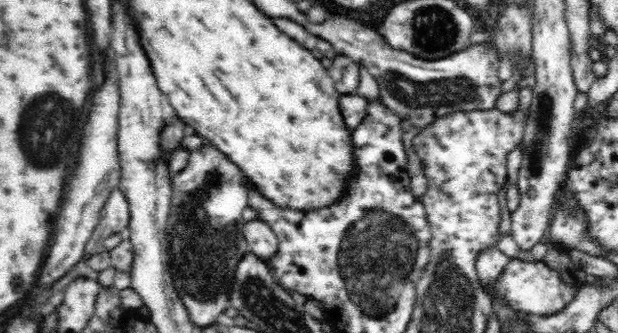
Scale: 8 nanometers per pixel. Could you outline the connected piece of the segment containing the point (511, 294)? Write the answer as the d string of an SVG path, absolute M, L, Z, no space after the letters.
M514 258L506 264L502 274L495 280L493 288L500 300L506 301L506 304L519 312L546 317L550 314L558 314L560 310L566 310L566 306L580 292L579 286L585 284L586 282L582 279L581 281L575 280L573 283L566 282L558 271L542 261L525 262Z

